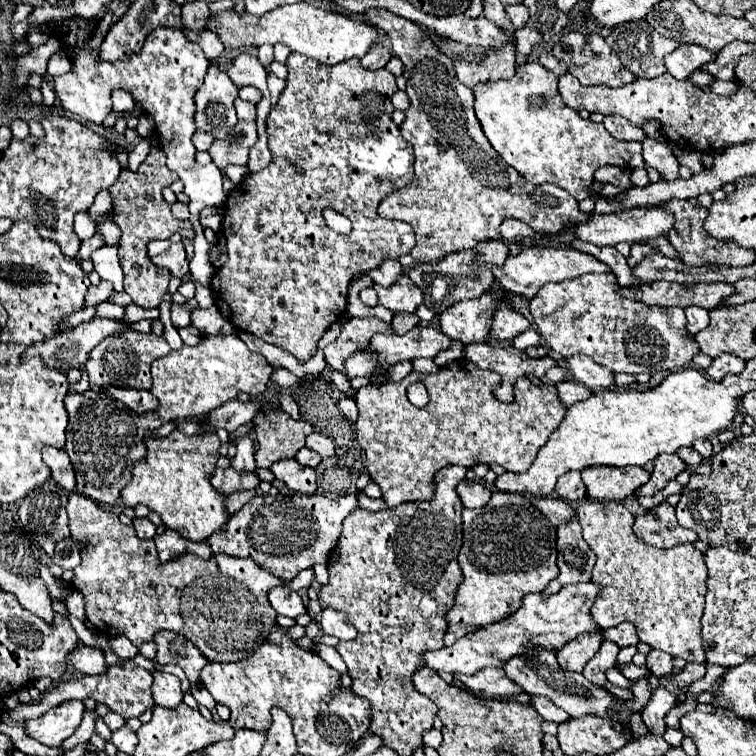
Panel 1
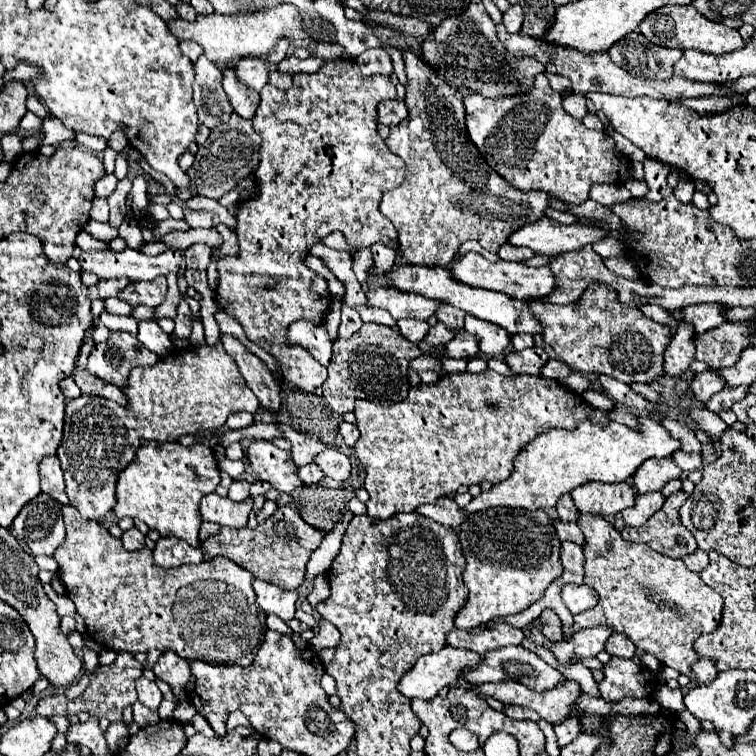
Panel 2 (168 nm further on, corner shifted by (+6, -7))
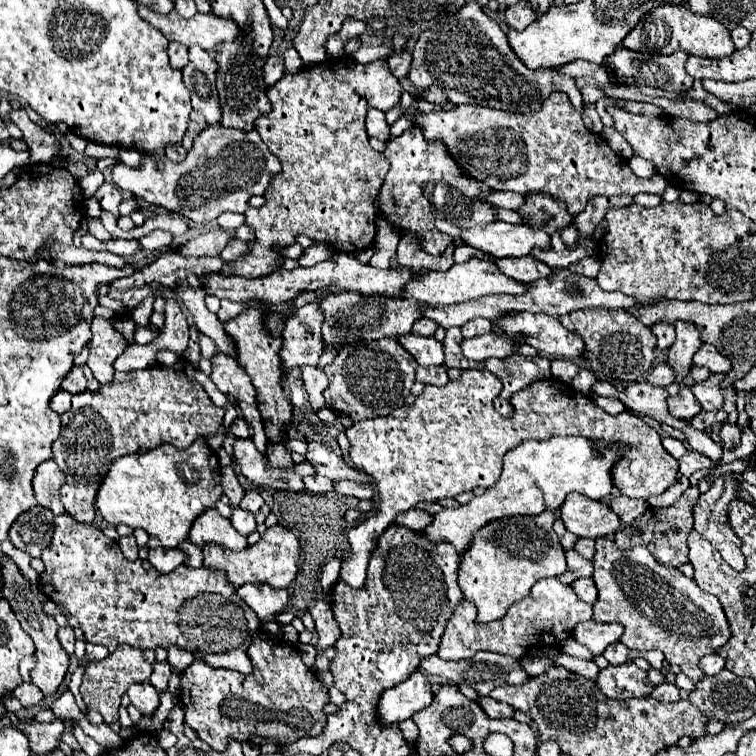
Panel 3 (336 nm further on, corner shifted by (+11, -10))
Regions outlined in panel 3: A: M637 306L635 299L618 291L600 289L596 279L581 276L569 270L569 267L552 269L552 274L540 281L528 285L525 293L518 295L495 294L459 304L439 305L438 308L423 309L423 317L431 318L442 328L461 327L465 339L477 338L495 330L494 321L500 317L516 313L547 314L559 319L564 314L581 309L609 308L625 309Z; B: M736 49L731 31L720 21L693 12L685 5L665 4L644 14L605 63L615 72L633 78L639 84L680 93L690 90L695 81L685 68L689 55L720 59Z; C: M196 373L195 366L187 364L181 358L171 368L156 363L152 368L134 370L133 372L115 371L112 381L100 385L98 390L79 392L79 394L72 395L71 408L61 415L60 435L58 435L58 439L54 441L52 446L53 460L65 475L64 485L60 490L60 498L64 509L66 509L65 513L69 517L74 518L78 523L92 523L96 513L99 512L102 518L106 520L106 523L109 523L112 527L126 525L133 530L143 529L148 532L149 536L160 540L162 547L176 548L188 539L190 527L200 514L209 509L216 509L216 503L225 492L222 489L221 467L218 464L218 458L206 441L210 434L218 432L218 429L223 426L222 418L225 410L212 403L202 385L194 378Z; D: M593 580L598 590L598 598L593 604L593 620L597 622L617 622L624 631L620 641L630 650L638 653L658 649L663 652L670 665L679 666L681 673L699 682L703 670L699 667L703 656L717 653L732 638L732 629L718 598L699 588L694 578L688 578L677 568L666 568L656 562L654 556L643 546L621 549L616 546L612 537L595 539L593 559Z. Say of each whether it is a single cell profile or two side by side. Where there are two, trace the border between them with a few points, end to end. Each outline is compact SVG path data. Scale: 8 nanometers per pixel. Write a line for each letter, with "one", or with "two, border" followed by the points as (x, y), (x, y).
A: two, border (492, 323), (488, 319), (478, 316), (460, 326)
B: two, border (619, 47), (639, 51), (643, 54), (669, 54), (679, 50), (686, 51), (689, 54)
C: two, border (206, 437), (196, 437), (185, 448), (163, 443), (115, 459), (95, 493), (97, 511)
D: one

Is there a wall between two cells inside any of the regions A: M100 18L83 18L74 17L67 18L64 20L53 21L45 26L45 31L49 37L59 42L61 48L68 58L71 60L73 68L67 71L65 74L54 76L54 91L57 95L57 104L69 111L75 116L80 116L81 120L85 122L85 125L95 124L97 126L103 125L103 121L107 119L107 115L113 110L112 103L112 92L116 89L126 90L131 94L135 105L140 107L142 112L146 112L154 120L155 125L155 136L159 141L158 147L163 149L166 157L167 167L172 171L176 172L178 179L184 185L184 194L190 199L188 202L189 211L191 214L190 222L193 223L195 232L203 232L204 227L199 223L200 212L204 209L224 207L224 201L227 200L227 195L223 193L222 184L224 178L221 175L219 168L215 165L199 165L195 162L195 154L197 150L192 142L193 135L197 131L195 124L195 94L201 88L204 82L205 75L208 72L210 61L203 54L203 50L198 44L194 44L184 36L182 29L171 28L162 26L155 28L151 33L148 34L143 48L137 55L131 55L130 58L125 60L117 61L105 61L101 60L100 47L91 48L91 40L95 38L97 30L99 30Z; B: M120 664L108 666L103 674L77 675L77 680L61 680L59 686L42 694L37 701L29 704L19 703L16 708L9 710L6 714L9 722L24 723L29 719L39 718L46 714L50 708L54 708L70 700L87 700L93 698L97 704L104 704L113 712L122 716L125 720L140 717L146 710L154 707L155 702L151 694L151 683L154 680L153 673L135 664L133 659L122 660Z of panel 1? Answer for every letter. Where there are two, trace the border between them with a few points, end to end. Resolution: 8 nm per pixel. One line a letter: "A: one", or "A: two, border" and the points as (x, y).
A: one
B: one

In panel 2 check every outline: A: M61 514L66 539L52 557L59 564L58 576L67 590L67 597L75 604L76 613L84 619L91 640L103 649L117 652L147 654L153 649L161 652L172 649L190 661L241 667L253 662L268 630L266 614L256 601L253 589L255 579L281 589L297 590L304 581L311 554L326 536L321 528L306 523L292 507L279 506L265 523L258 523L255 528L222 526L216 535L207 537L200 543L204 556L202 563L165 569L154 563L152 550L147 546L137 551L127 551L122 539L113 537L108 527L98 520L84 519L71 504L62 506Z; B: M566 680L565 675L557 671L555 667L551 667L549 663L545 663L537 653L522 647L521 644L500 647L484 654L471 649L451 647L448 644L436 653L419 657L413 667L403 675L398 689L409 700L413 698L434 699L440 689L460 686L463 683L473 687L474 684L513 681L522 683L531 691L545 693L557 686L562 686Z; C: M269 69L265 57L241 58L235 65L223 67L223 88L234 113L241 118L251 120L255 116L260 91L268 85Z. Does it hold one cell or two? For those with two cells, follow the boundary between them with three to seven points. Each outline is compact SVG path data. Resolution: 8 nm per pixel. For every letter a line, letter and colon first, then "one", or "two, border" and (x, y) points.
A: two, border (204, 560), (222, 555), (248, 570), (255, 578)
B: two, border (484, 654), (482, 662), (463, 675), (464, 682)
C: two, border (233, 65), (233, 73), (236, 77), (246, 86), (259, 92)

